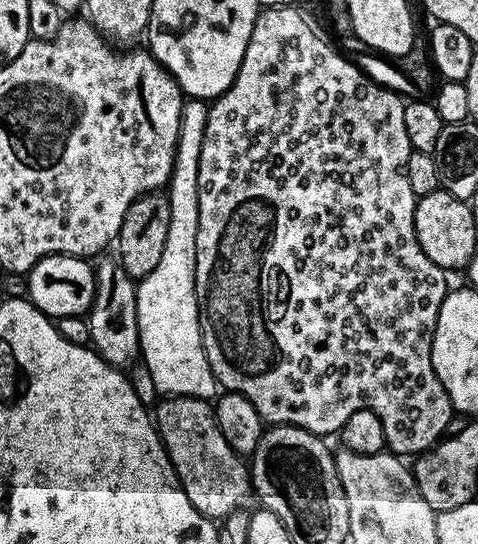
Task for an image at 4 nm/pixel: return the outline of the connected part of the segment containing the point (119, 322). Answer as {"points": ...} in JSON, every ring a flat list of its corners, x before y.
{"points":[[113,258,97,264,94,272,96,293,88,312,90,320,90,343,93,350,105,363,119,369,126,369,139,358,138,322,136,321,136,293,135,280,122,268,121,263]]}

